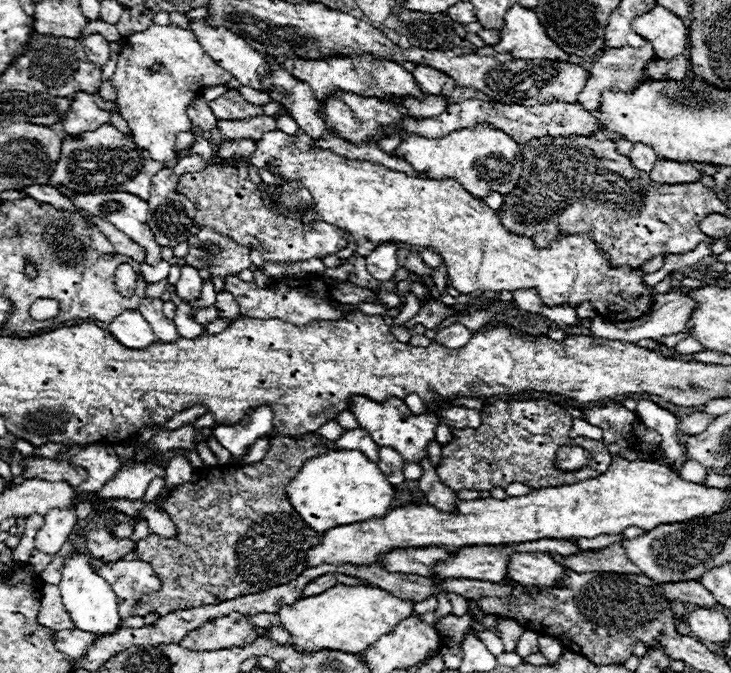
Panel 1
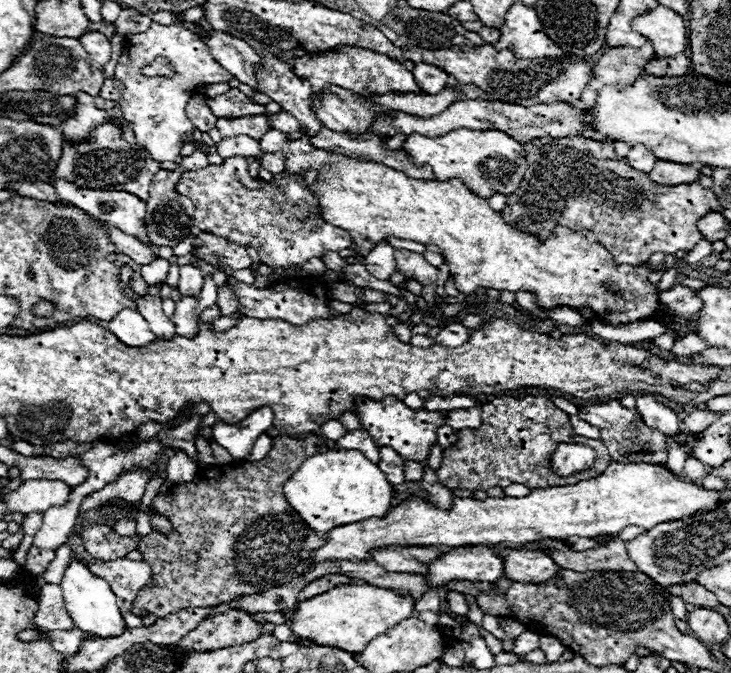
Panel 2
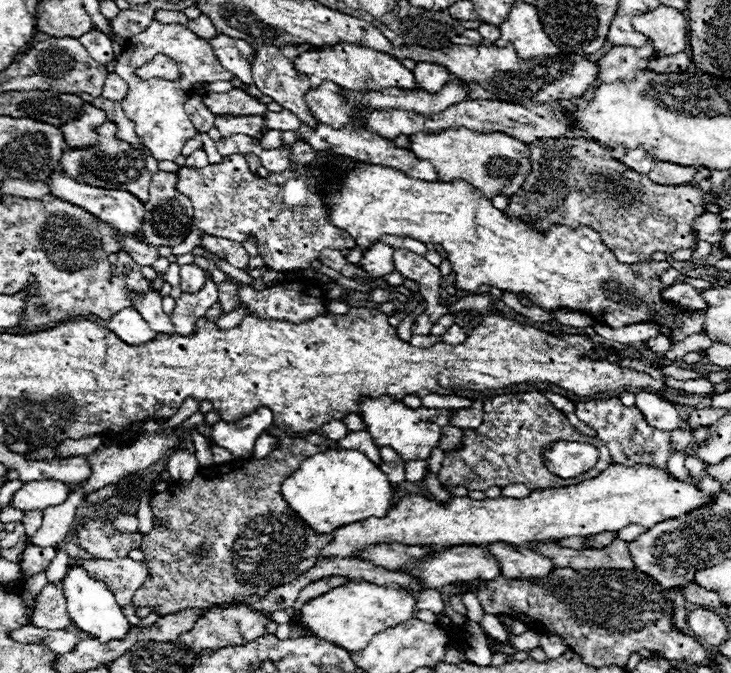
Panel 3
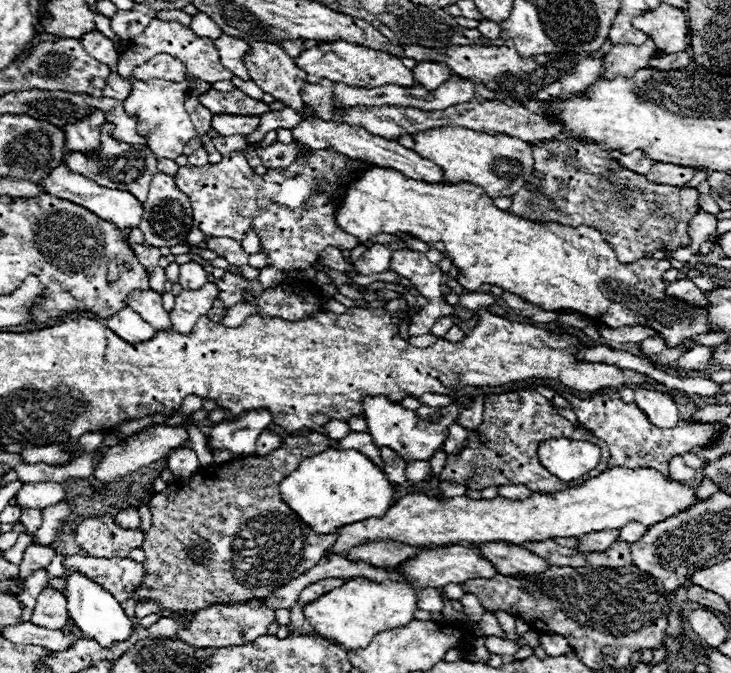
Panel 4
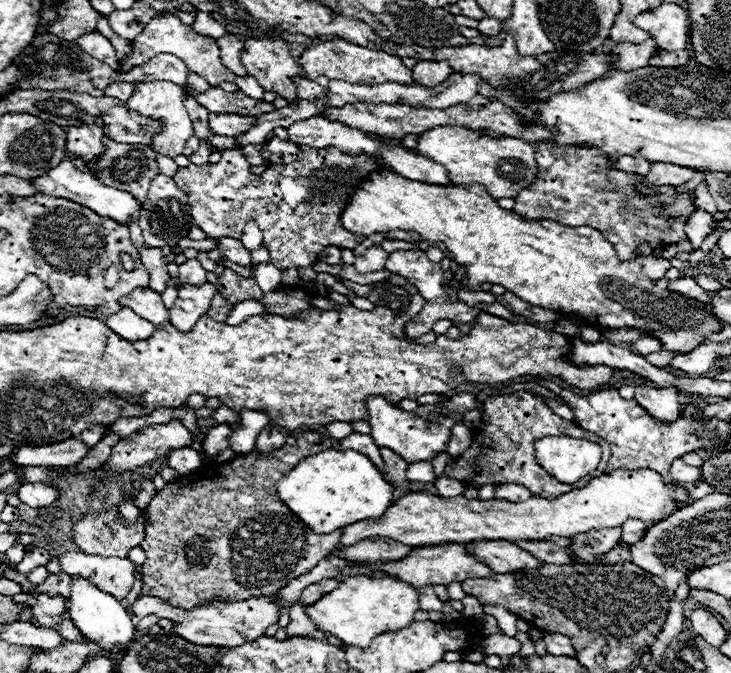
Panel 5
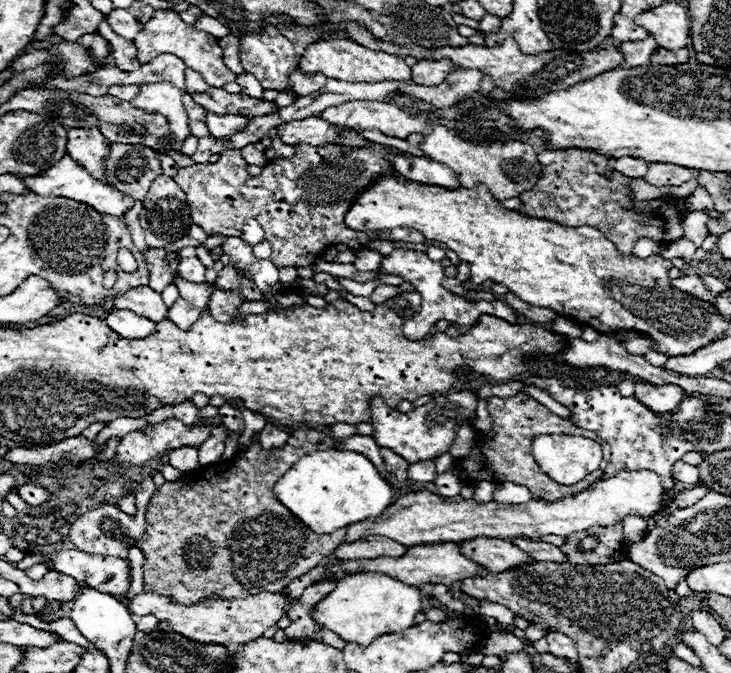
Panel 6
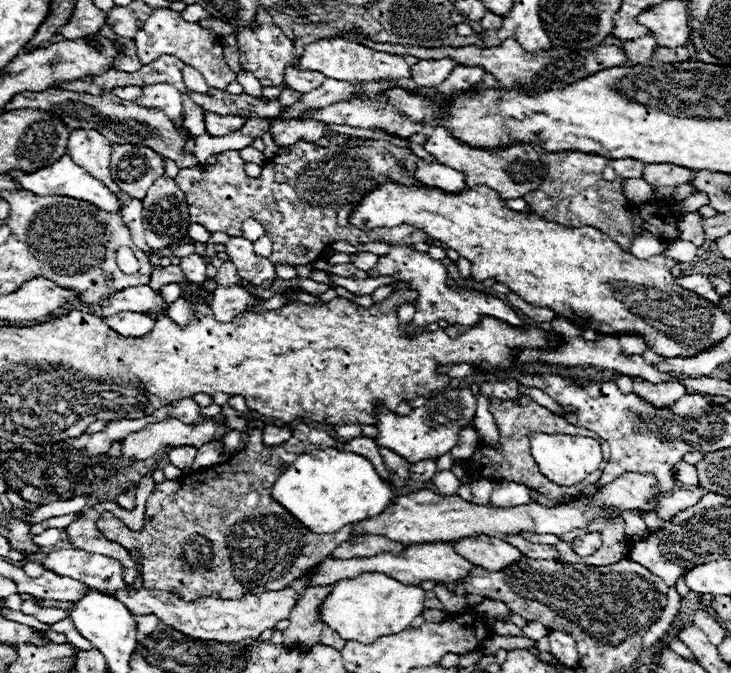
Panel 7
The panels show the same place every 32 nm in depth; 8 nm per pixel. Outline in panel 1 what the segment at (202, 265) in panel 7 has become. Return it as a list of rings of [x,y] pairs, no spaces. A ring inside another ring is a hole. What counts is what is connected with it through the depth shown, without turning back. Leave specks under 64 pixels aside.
[[[180,266],[180,280],[176,284],[176,294],[182,300],[194,300],[198,298],[200,290],[202,290],[204,280],[200,278],[200,272],[192,266]]]

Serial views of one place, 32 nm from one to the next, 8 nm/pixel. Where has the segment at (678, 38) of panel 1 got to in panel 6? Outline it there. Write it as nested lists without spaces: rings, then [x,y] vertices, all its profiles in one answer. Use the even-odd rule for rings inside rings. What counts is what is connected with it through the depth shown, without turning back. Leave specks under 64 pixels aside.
[[[662,2],[658,8],[636,16],[636,24],[646,28],[660,48],[686,48],[690,38],[690,16],[682,2]]]

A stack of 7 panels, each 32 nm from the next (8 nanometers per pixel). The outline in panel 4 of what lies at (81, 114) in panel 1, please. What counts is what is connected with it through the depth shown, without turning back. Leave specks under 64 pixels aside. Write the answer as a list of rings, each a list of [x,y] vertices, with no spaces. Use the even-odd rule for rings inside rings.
[[[94,112],[88,120],[80,120],[78,124],[68,124],[62,128],[66,132],[66,148],[70,152],[90,154],[100,150],[100,126],[104,124],[102,112]]]

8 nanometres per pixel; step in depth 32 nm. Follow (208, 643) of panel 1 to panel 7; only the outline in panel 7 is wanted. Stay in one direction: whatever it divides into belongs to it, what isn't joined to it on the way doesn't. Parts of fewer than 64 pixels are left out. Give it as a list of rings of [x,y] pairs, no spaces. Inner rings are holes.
[[[122,588],[112,594],[116,600],[122,600],[134,616],[154,614],[174,630],[184,632],[196,640],[222,640],[222,642],[242,642],[248,638],[258,638],[264,630],[272,628],[278,620],[288,618],[292,608],[296,606],[300,594],[292,588],[284,588],[278,592],[264,592],[264,594],[250,594],[236,600],[222,600],[222,598],[196,598],[194,602],[184,602],[178,594],[162,592],[162,590],[130,590]]]

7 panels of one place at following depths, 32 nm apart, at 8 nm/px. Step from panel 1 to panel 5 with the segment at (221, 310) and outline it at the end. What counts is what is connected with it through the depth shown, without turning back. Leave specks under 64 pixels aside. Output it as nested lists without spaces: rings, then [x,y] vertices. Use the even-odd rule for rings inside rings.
[[[224,268],[224,272],[218,276],[216,288],[220,294],[224,294],[232,302],[242,302],[242,300],[260,300],[264,292],[258,288],[258,284],[252,278],[244,278],[236,274],[230,268]]]

